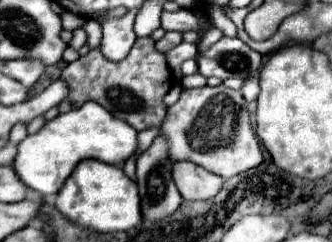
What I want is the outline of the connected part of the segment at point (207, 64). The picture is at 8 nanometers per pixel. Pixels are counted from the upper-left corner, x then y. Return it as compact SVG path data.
M222 37L202 57L198 57L198 71L204 77L254 77L262 67L262 55L252 51L236 37Z

